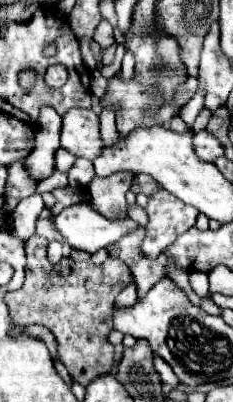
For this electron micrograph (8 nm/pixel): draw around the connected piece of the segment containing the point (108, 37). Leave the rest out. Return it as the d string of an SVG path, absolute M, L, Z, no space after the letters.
M101 20L101 24L97 26L97 30L95 30L95 42L99 44L101 52L105 52L115 42L113 28L111 28L111 24L107 20Z

